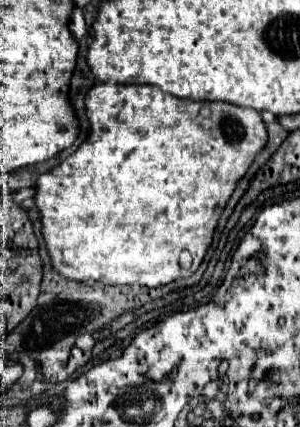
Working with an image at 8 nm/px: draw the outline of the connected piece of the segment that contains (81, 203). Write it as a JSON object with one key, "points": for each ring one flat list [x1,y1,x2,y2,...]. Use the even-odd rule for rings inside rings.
{"points":[[97,83,89,89,85,95,85,111,89,121,89,135,79,145,79,149,69,155,65,161,61,161,51,171,43,173,35,181,35,205,41,215,41,235,51,259,53,269,67,279,79,281,79,283,107,283,107,285,147,285,147,287,159,287,167,285,173,279,189,277,199,263,203,261,207,247,213,239,213,229,219,221,219,215,229,201,237,181,245,175,255,155,265,147,267,143,267,131,265,123,261,121,261,115,253,109,237,107,233,103,221,103,221,101,193,101,193,99,179,99,175,95,163,93,159,87,153,85,109,85,109,83],[187,251,191,255,191,267,183,271,181,267,181,253]]}

